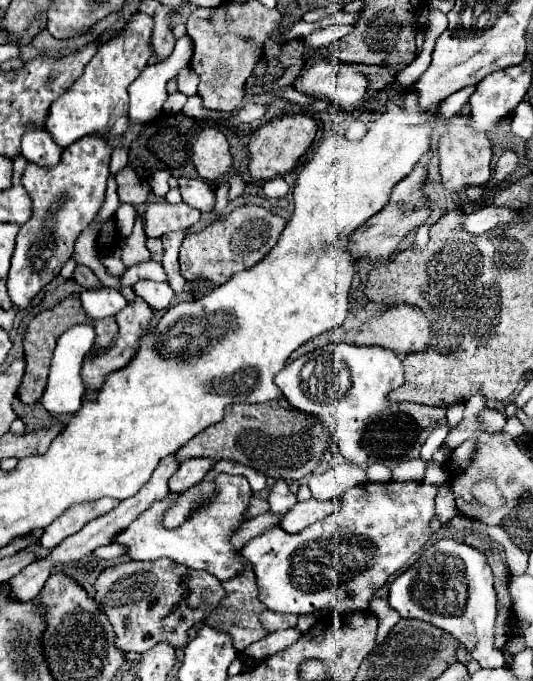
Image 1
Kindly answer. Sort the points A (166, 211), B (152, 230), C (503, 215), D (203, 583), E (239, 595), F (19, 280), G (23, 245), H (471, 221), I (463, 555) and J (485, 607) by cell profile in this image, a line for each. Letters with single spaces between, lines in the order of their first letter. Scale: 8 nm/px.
A B
C H
D
E
F G
I J

